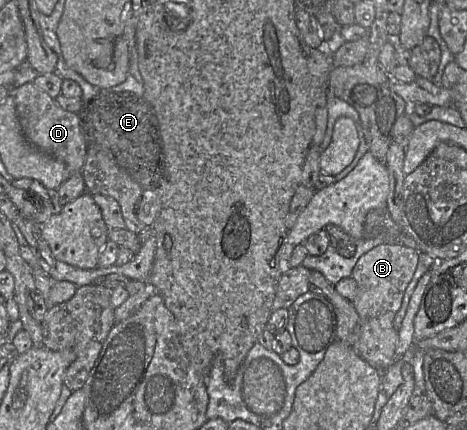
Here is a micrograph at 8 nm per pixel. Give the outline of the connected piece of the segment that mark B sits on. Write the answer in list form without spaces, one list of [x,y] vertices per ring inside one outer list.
[[[401,243],[381,244],[362,255],[351,274],[357,283],[357,293],[352,303],[360,319],[360,336],[355,351],[380,372],[384,372],[398,360],[398,331],[394,327],[394,319],[413,277],[419,253]]]

